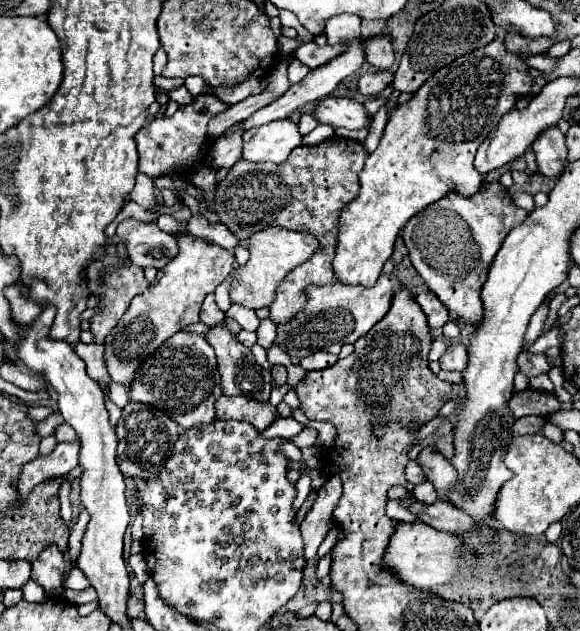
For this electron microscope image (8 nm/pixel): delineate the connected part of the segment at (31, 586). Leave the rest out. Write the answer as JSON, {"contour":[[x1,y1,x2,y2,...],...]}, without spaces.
{"contour":[[30,581,28,585,24,585,22,587,22,593,24,593,24,599,26,601,36,601,36,603,40,601,42,603,42,601,48,599,48,595,44,593,44,589,38,587,38,583,34,583,34,581]]}

